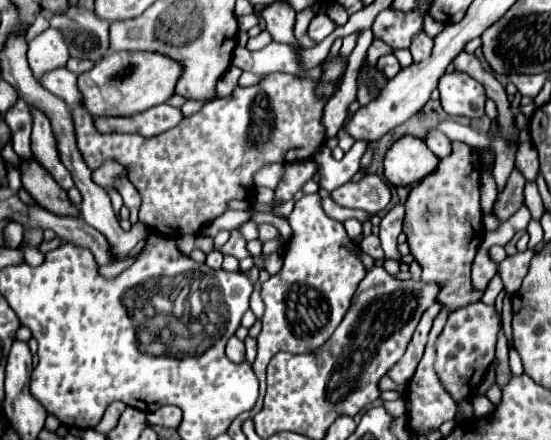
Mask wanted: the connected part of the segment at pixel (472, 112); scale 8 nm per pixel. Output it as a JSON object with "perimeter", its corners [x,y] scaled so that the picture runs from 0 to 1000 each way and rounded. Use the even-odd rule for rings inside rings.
{"perimeter":[[[822,161],[797,180],[804,248],[822,266],[873,266],[880,252],[880,207],[855,170]]]}

